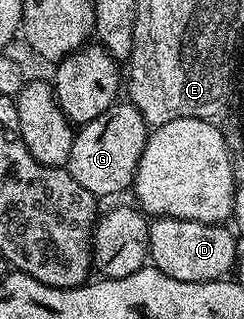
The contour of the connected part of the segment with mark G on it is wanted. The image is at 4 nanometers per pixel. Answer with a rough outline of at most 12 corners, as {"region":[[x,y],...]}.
{"region":[[129,100],[77,127],[65,169],[96,196],[129,191],[148,127]]}

